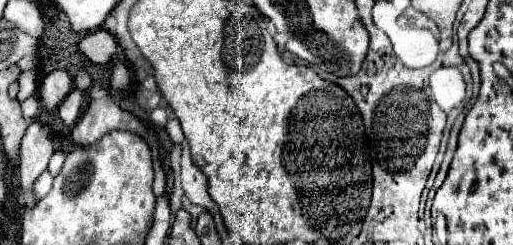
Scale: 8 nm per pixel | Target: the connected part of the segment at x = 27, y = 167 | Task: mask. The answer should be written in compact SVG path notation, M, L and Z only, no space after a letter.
M30 121L20 141L20 187L26 209L32 209L38 203L38 199L32 193L32 185L46 171L52 153L56 153L56 149L42 123Z

